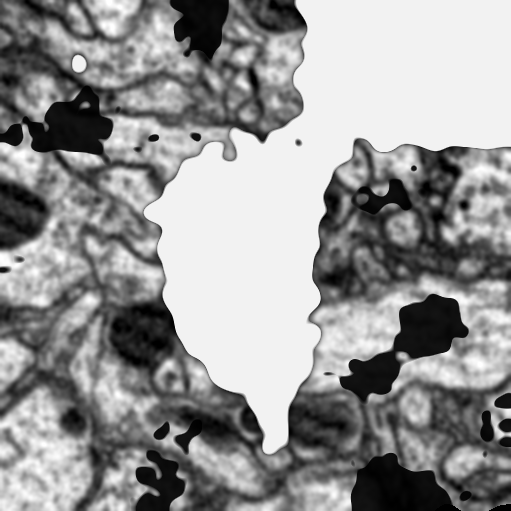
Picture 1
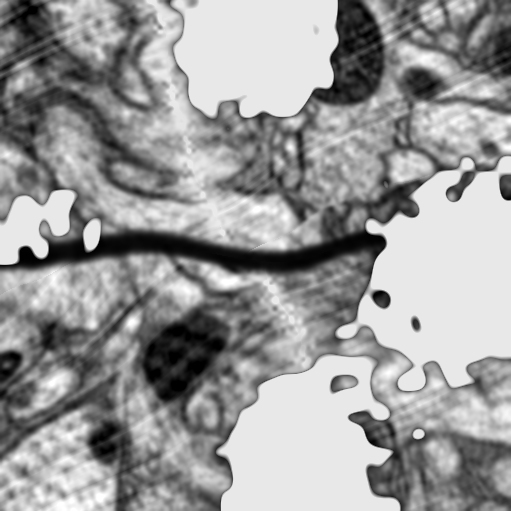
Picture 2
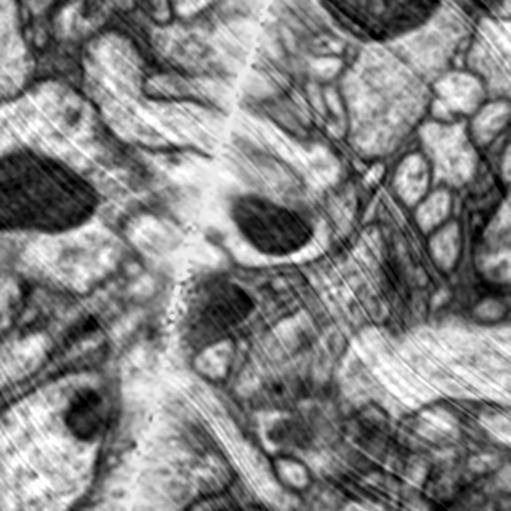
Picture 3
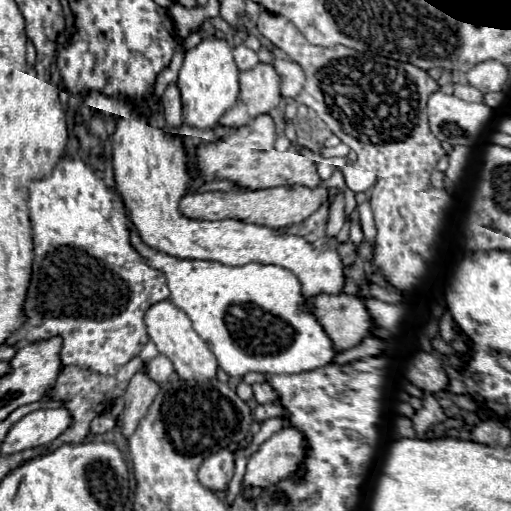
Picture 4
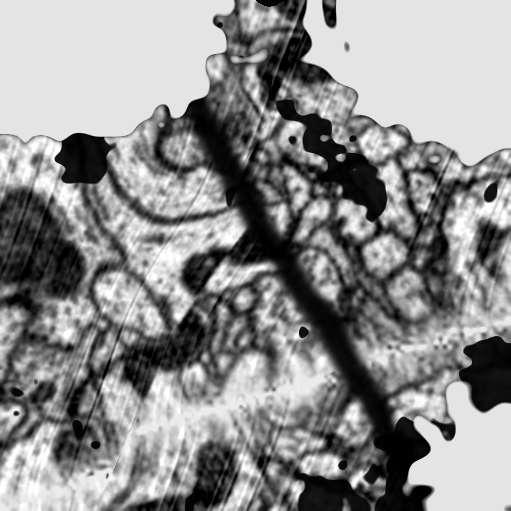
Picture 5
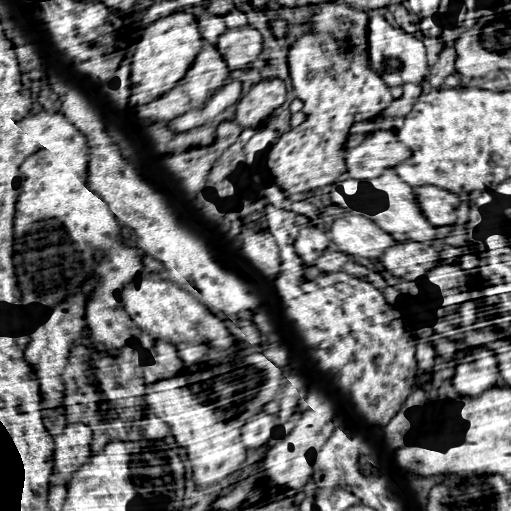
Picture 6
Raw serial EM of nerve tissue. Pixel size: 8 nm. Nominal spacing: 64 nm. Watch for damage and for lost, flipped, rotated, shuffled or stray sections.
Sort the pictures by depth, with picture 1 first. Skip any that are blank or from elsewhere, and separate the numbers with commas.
1, 2, 3, 4, 5, 6

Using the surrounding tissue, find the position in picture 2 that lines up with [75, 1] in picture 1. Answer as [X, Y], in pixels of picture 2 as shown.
[131, 65]

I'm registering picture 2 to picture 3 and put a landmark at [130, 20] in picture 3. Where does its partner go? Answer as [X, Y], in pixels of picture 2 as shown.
[94, 91]

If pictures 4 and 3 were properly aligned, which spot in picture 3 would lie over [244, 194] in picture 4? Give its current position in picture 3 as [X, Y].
[200, 72]

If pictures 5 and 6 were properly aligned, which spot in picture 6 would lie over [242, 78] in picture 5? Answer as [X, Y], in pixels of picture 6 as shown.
[282, 53]

